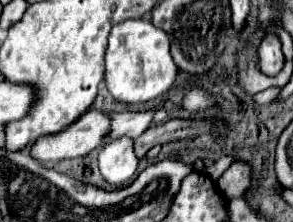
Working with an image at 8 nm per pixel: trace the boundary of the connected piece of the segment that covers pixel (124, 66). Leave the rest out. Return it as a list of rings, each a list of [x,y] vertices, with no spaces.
[[[126,19],[112,27],[106,47],[106,73],[104,81],[110,95],[120,103],[146,103],[164,95],[174,79],[178,69],[170,55],[168,35],[154,27],[146,19]]]

